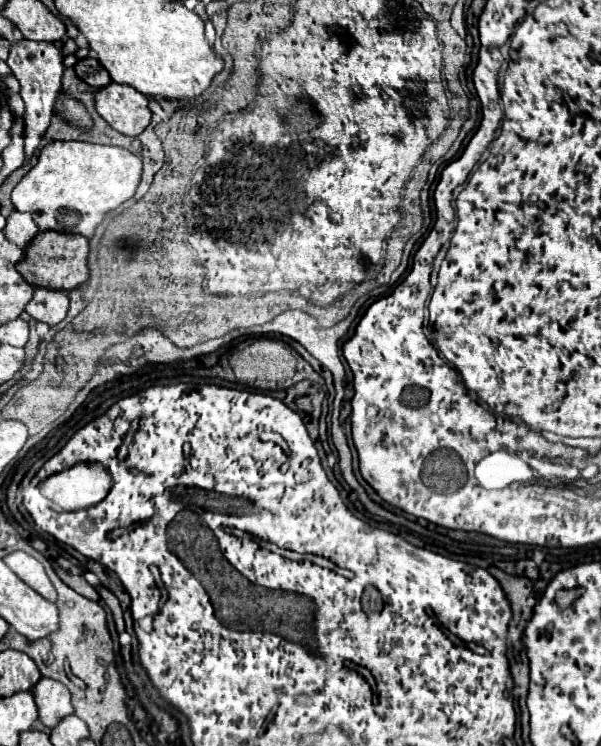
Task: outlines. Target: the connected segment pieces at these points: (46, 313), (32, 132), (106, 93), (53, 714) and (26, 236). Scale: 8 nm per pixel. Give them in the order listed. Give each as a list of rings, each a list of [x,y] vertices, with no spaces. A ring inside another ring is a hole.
[[[36,288],[32,300],[26,306],[26,312],[38,322],[56,326],[66,318],[68,308],[70,308],[70,300],[66,292],[52,292],[52,290]]]
[[[20,40],[10,48],[10,56],[6,62],[12,70],[12,74],[18,78],[20,82],[20,96],[26,102],[26,112],[24,112],[24,120],[26,120],[26,160],[30,160],[32,156],[36,156],[38,148],[40,148],[40,140],[44,138],[48,126],[50,126],[50,118],[54,112],[54,100],[62,88],[62,74],[64,74],[64,62],[62,62],[62,52],[58,46],[50,44],[50,42],[34,42],[34,40]]]
[[[108,84],[106,88],[98,90],[96,92],[96,110],[100,112],[100,116],[118,132],[126,134],[126,136],[138,136],[142,134],[142,130],[146,130],[146,126],[150,124],[152,120],[152,112],[148,108],[150,104],[150,98],[140,94],[138,90],[134,90],[132,86],[126,86],[126,84]]]
[[[42,678],[32,688],[32,694],[34,694],[38,710],[40,710],[40,720],[48,728],[54,728],[58,724],[58,720],[74,714],[74,706],[70,702],[70,690],[56,680]]]
[[[14,210],[8,218],[8,224],[4,228],[4,234],[10,242],[14,242],[16,246],[20,246],[22,250],[32,242],[32,238],[38,234],[38,226],[32,220],[30,214],[22,214],[18,210]]]

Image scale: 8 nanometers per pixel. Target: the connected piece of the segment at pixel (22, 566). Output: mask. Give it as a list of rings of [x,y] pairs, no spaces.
[[[14,552],[14,554],[6,556],[4,562],[6,562],[8,568],[10,568],[12,572],[16,572],[18,578],[22,578],[30,588],[34,588],[34,590],[36,590],[38,594],[42,594],[46,600],[56,602],[58,594],[56,594],[50,578],[48,578],[44,566],[42,566],[36,558],[32,558],[32,556],[26,554],[26,552]]]

